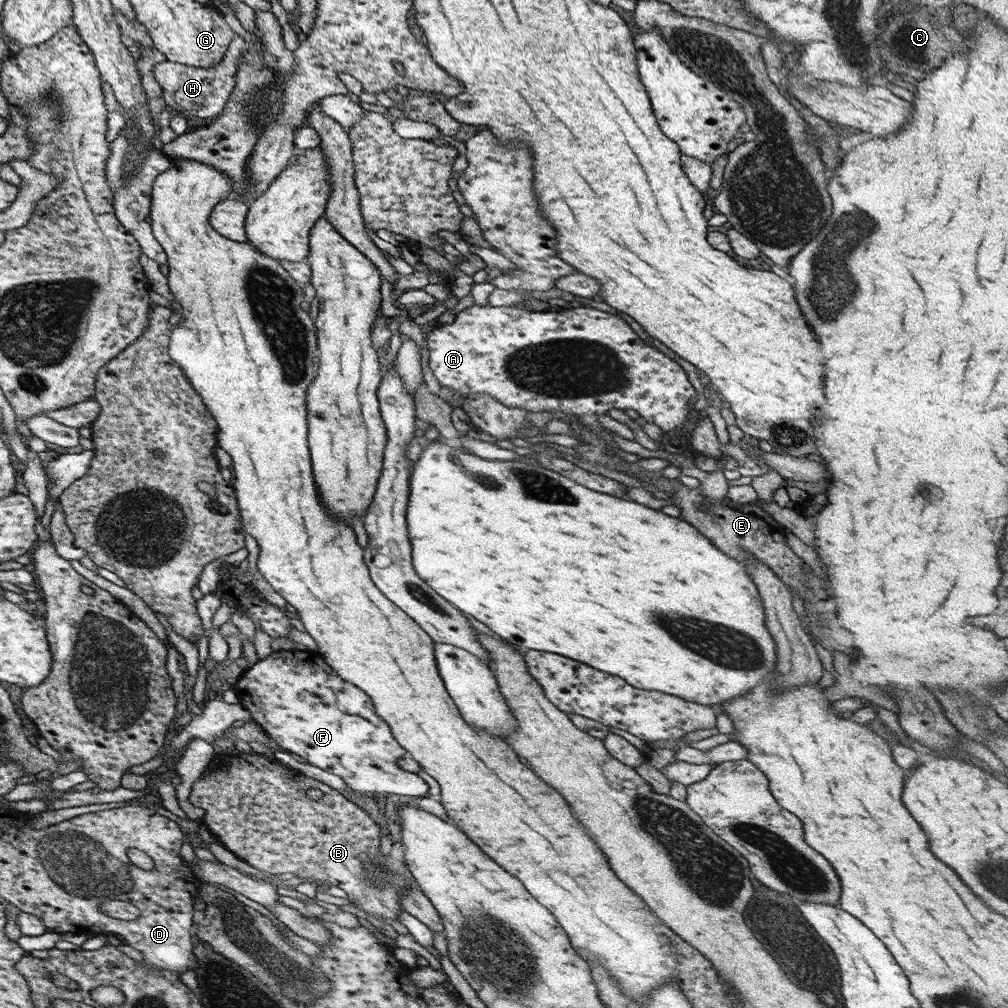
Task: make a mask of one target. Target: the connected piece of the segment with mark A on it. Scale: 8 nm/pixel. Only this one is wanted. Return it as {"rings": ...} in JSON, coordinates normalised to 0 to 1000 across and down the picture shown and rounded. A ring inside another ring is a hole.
{"rings":[[[468,303],[453,310],[447,321],[438,321],[425,330],[420,331],[421,342],[425,349],[424,360],[426,367],[428,367],[432,377],[436,379],[438,384],[449,385],[449,388],[455,390],[459,397],[467,391],[485,391],[486,395],[497,399],[503,405],[517,405],[527,410],[553,408],[572,414],[575,414],[577,411],[602,411],[606,406],[614,406],[616,408],[627,406],[641,419],[654,423],[658,430],[667,430],[672,425],[678,424],[688,406],[686,404],[688,393],[688,383],[684,380],[682,371],[676,366],[676,363],[672,362],[668,356],[658,352],[656,348],[641,342],[616,314],[596,310],[596,308],[587,305],[568,305],[549,310],[546,308],[516,308],[509,304]]]}

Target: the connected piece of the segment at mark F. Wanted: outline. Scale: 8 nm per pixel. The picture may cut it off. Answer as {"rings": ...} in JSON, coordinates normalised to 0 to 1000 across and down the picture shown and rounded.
{"rings":[[[269,646],[265,653],[251,658],[236,672],[231,685],[235,696],[277,741],[336,770],[348,784],[415,792],[425,786],[424,778],[414,767],[402,765],[394,759],[394,754],[401,751],[402,743],[392,735],[386,719],[372,708],[368,693],[353,681],[336,673],[314,646]]]}

